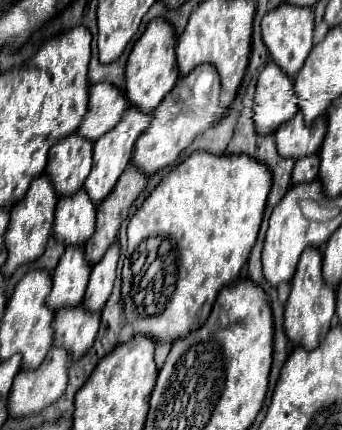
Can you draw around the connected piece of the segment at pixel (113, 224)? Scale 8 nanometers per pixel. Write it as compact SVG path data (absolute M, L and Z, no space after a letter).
M130 165L118 179L116 187L112 193L98 205L98 215L96 215L96 231L94 235L86 241L84 253L86 259L94 265L102 259L106 249L116 241L120 223L126 219L130 205L134 199L140 195L140 191L146 187L146 173L140 171L138 167Z

